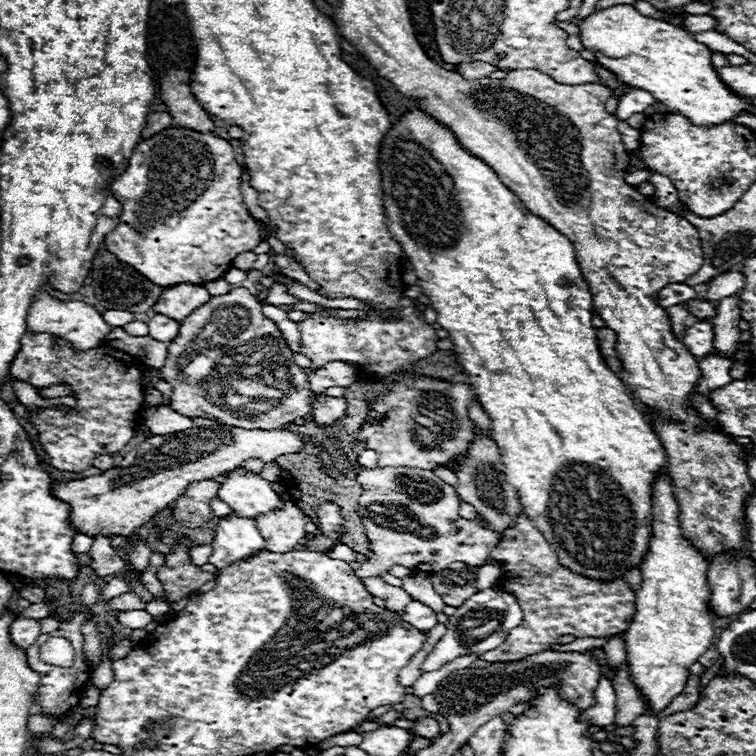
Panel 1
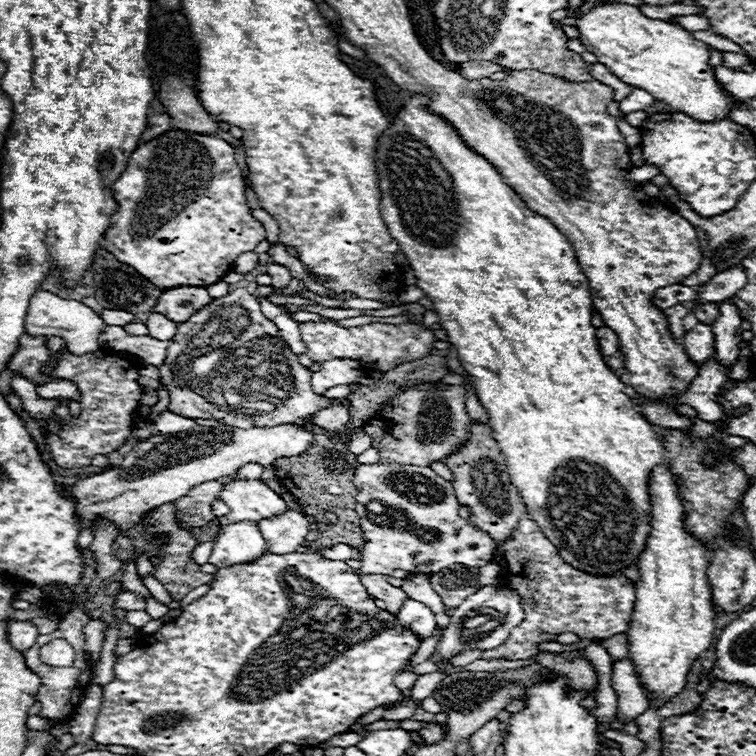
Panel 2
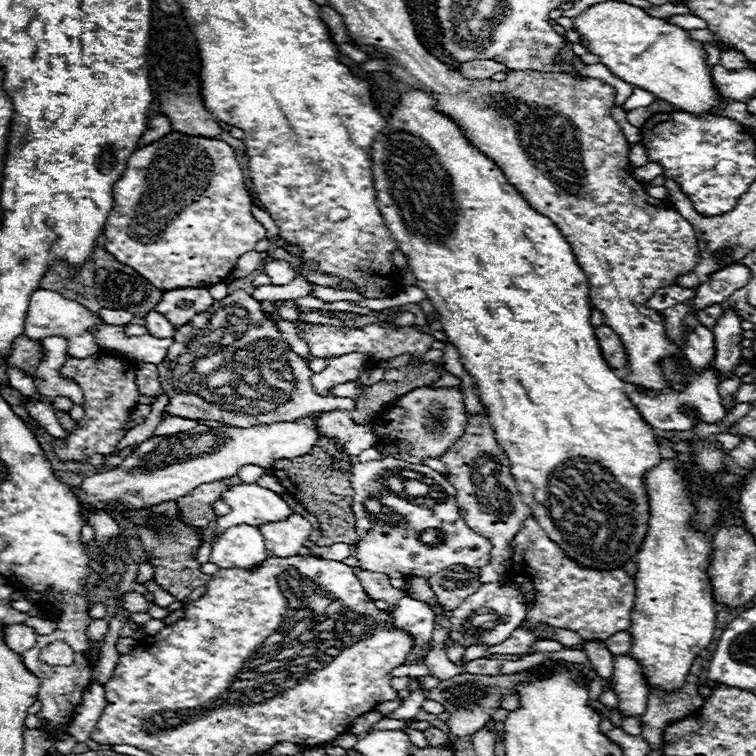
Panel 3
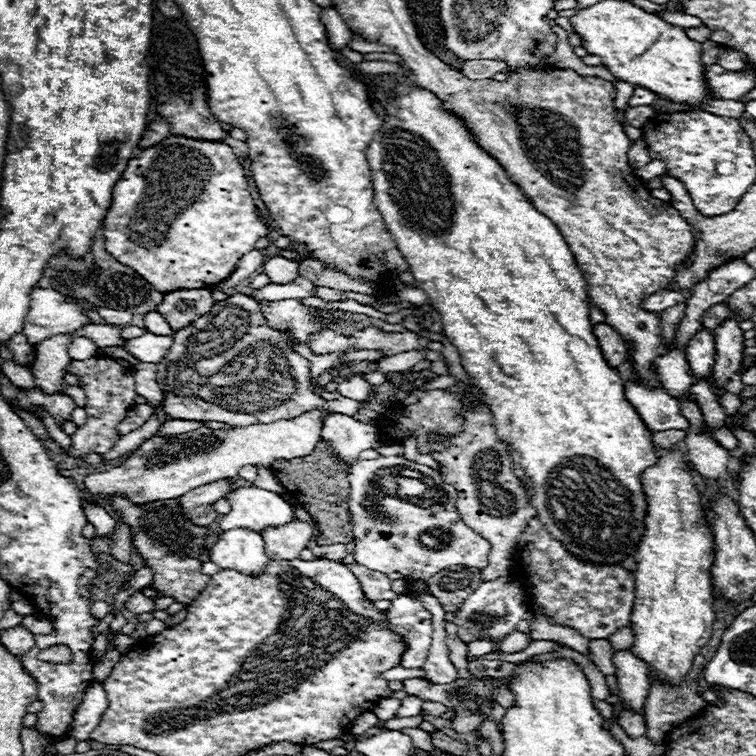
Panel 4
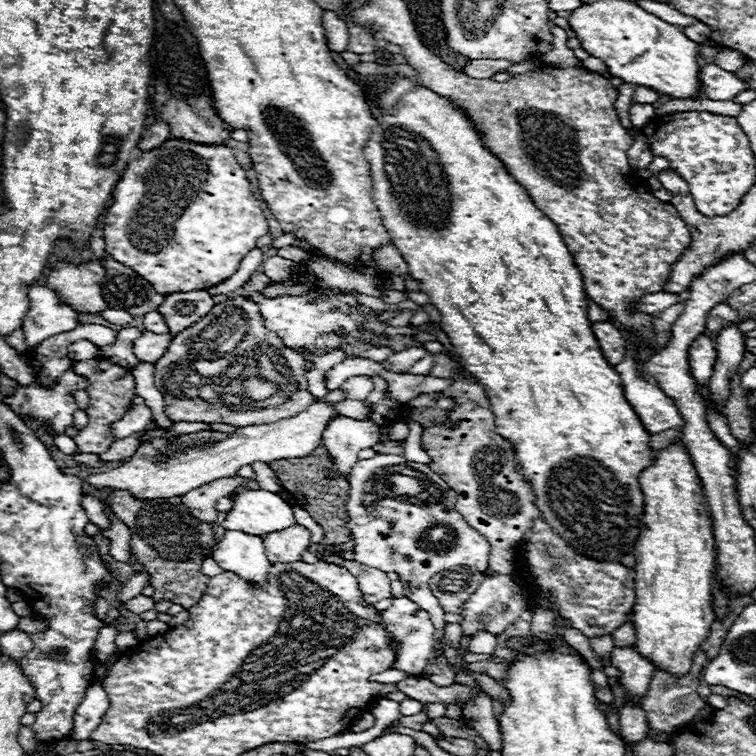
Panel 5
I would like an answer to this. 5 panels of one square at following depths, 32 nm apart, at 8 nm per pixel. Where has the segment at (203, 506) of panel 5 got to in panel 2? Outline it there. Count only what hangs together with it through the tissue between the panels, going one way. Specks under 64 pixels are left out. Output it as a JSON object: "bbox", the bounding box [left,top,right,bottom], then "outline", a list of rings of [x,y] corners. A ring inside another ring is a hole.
{"bbox":[176,482,224,526],"outline":[[[208,482],[208,484],[198,484],[196,488],[192,488],[192,492],[188,492],[186,496],[182,496],[180,500],[176,500],[176,518],[186,524],[186,526],[204,526],[208,522],[212,522],[216,516],[210,510],[210,502],[214,502],[220,496],[220,490],[224,488],[222,482]]]}

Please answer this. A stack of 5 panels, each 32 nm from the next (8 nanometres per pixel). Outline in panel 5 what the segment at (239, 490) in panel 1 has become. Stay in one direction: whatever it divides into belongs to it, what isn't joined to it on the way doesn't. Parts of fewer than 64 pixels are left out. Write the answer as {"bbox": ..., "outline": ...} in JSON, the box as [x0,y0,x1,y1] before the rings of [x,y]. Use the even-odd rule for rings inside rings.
{"bbox":[224,490,296,536],"outline":[[[246,490],[232,496],[234,506],[224,520],[224,528],[252,536],[268,536],[296,524],[292,506],[274,492]]]}

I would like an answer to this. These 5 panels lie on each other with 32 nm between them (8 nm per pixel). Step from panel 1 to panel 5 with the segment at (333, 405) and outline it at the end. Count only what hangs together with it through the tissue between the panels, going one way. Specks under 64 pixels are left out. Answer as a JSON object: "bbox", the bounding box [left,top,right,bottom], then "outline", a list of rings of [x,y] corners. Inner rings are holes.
{"bbox":[324,416,380,478],"outline":[[[340,416],[330,422],[324,432],[324,444],[332,458],[332,470],[328,478],[350,476],[350,470],[358,462],[358,450],[374,448],[380,442],[380,428],[374,422],[360,422]]]}

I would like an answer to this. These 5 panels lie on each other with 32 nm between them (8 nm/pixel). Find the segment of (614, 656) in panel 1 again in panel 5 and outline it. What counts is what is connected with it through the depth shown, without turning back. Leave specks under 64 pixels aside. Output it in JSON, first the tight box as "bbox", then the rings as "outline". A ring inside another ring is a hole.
{"bbox":[614,620,636,646],"outline":[[[628,620],[626,624],[622,624],[614,634],[614,646],[630,646],[636,642],[636,630],[632,626],[632,620]]]}

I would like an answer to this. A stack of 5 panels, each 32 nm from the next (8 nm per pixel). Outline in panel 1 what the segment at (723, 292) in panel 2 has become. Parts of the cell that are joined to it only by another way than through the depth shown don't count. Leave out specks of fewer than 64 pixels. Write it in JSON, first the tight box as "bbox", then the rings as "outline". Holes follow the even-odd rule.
{"bbox":[704,272,744,300],"outline":[[[724,272],[714,276],[708,282],[704,300],[722,300],[728,296],[734,296],[740,288],[744,288],[744,274],[742,272]]]}

